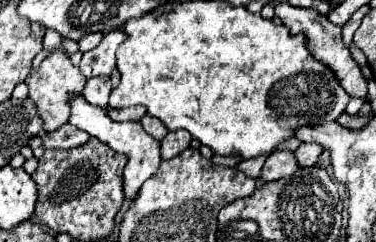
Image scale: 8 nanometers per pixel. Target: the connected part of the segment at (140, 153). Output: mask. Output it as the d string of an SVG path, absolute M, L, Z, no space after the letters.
M73 97L71 99L71 117L69 123L87 131L89 135L95 135L101 143L109 145L111 149L125 153L127 155L127 165L123 169L123 189L125 189L125 197L135 199L139 187L157 171L161 157L159 157L159 141L153 139L151 135L145 133L145 129L139 123L115 123L107 117L107 113L95 105L89 105L85 99L81 97Z

